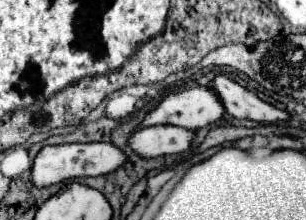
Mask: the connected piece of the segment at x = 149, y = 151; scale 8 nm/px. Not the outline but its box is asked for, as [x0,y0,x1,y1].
[129,125,195,159]

